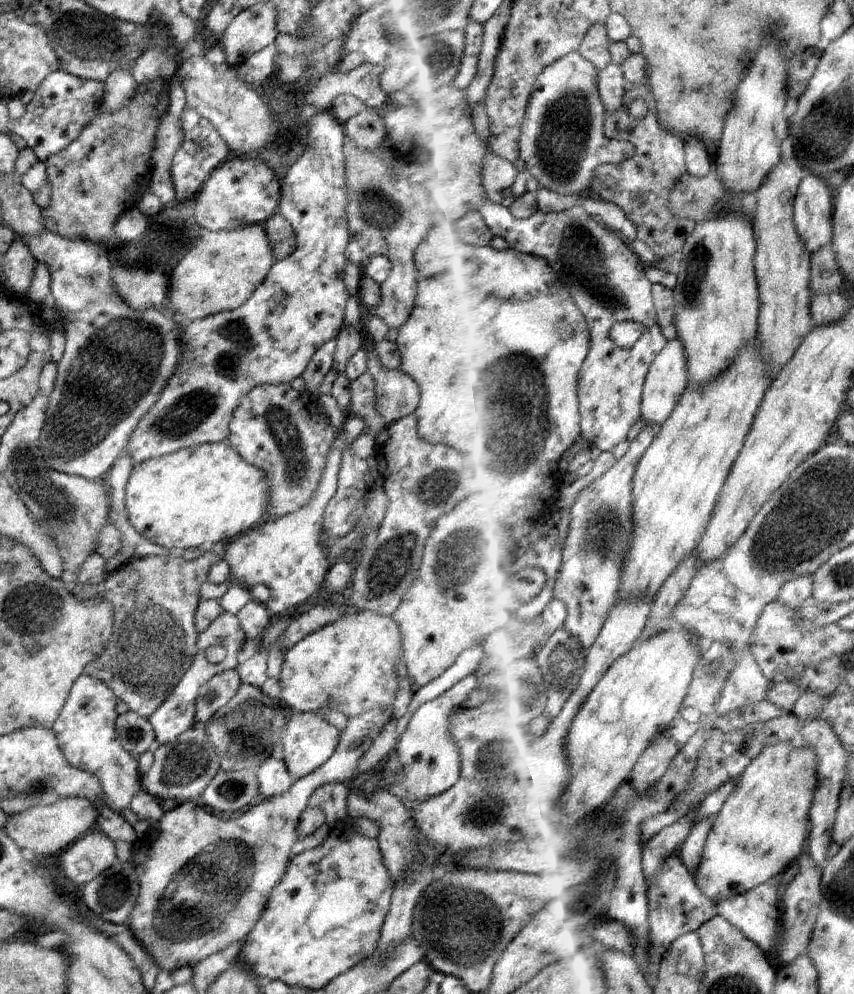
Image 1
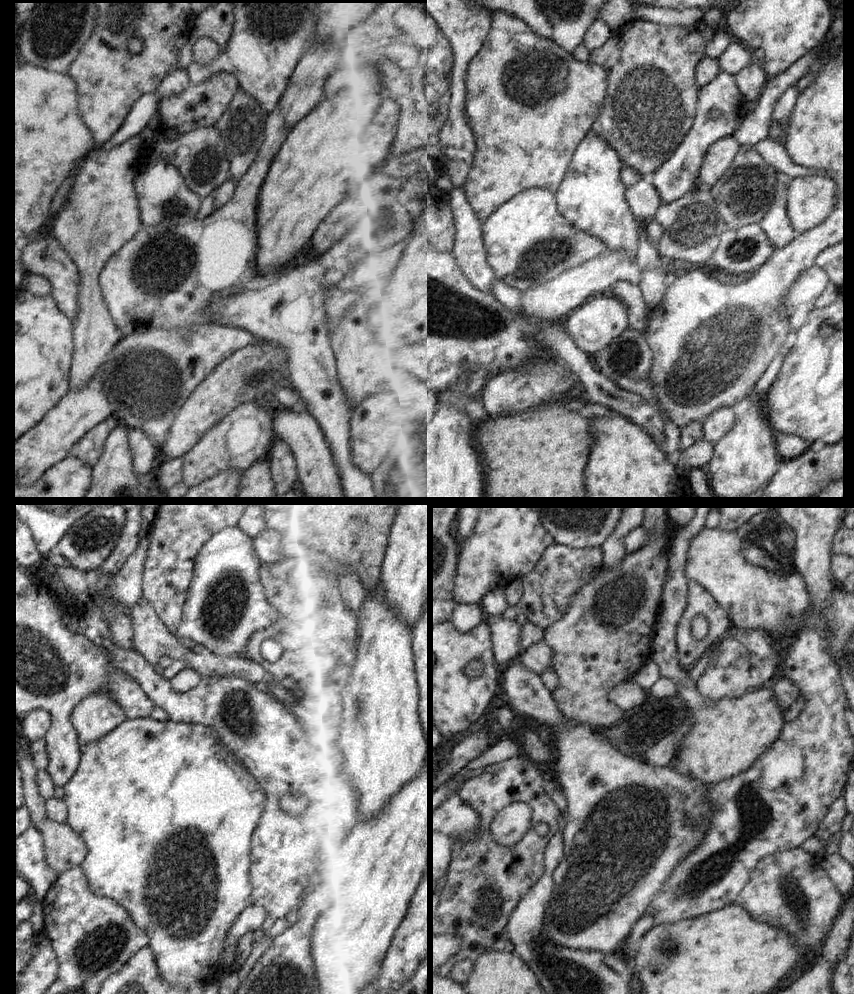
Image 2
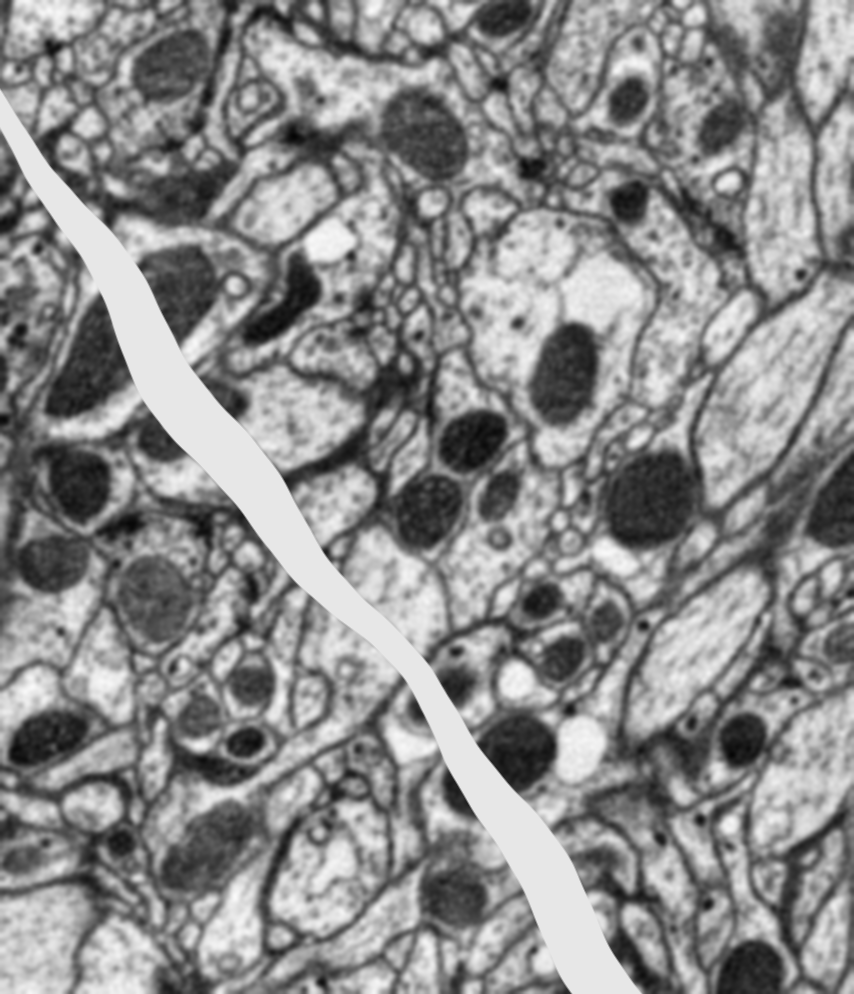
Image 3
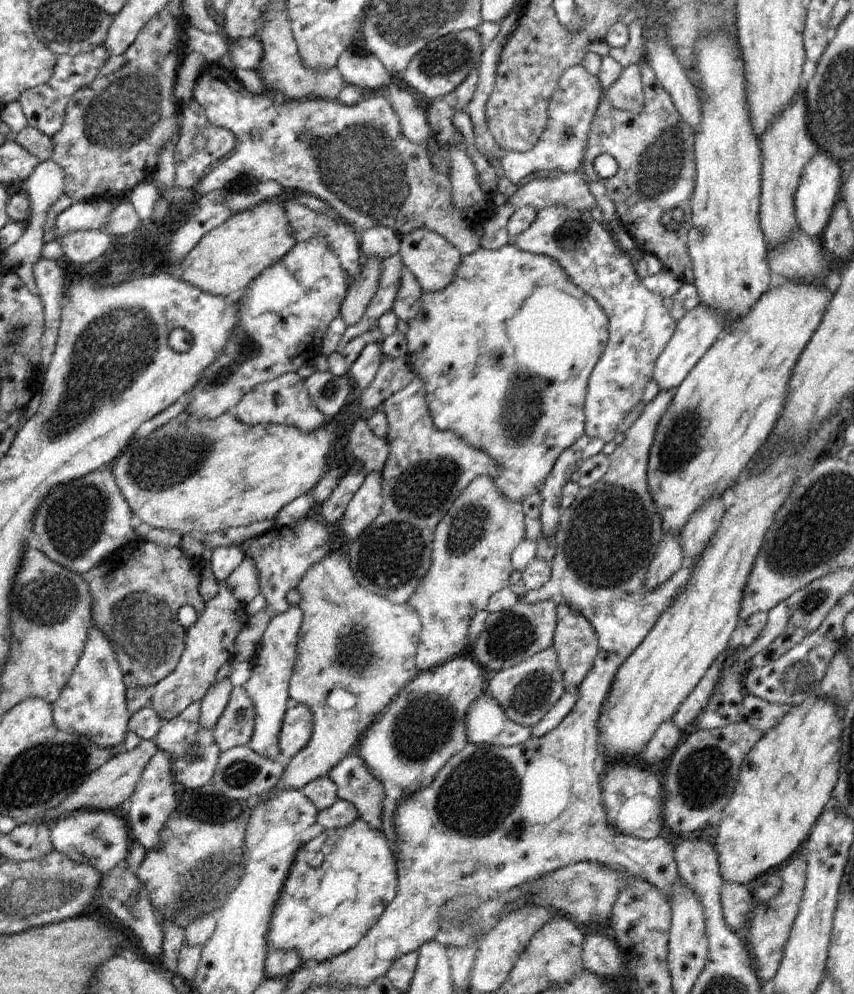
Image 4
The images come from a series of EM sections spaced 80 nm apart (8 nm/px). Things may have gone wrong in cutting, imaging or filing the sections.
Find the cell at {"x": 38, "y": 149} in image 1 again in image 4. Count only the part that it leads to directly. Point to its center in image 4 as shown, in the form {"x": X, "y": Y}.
{"x": 45, "y": 107}

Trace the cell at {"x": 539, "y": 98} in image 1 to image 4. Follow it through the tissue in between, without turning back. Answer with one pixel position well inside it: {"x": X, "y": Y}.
{"x": 573, "y": 105}

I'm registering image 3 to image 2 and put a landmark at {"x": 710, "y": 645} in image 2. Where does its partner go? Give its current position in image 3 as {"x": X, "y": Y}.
{"x": 258, "y": 119}

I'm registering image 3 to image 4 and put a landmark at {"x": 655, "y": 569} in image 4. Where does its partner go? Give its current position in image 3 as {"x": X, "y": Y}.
{"x": 700, "y": 530}

